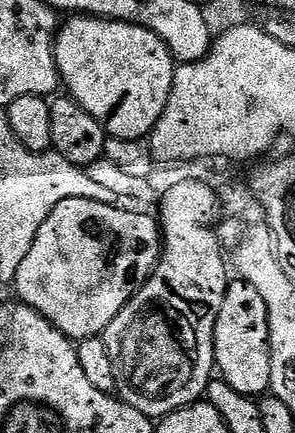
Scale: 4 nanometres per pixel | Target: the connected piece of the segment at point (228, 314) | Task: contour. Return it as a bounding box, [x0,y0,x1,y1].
[214,279,272,397]

